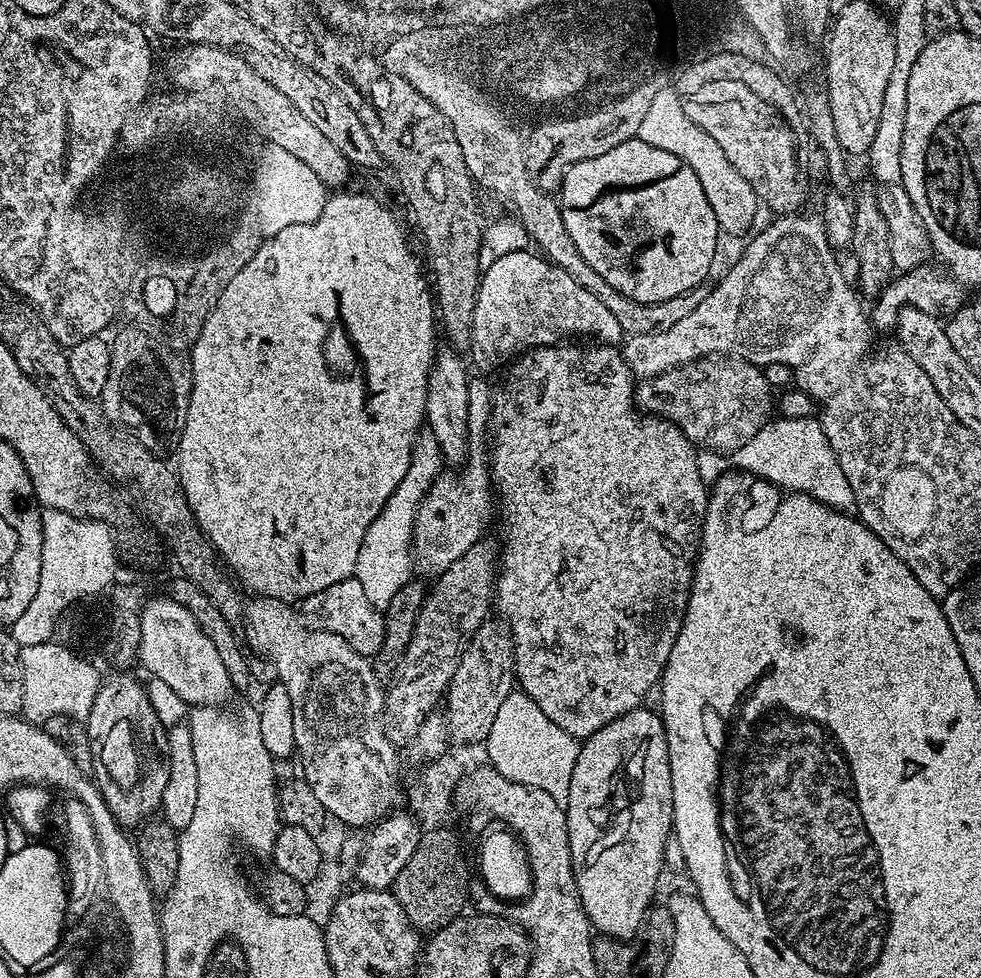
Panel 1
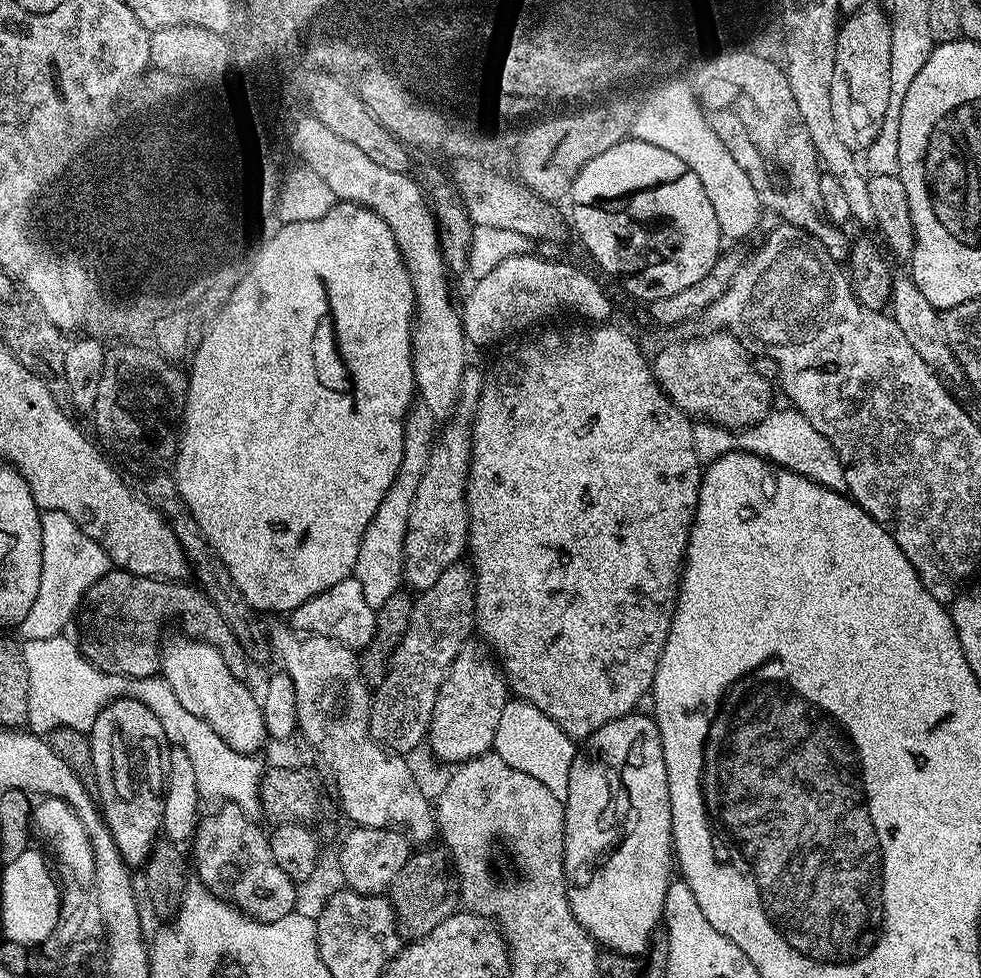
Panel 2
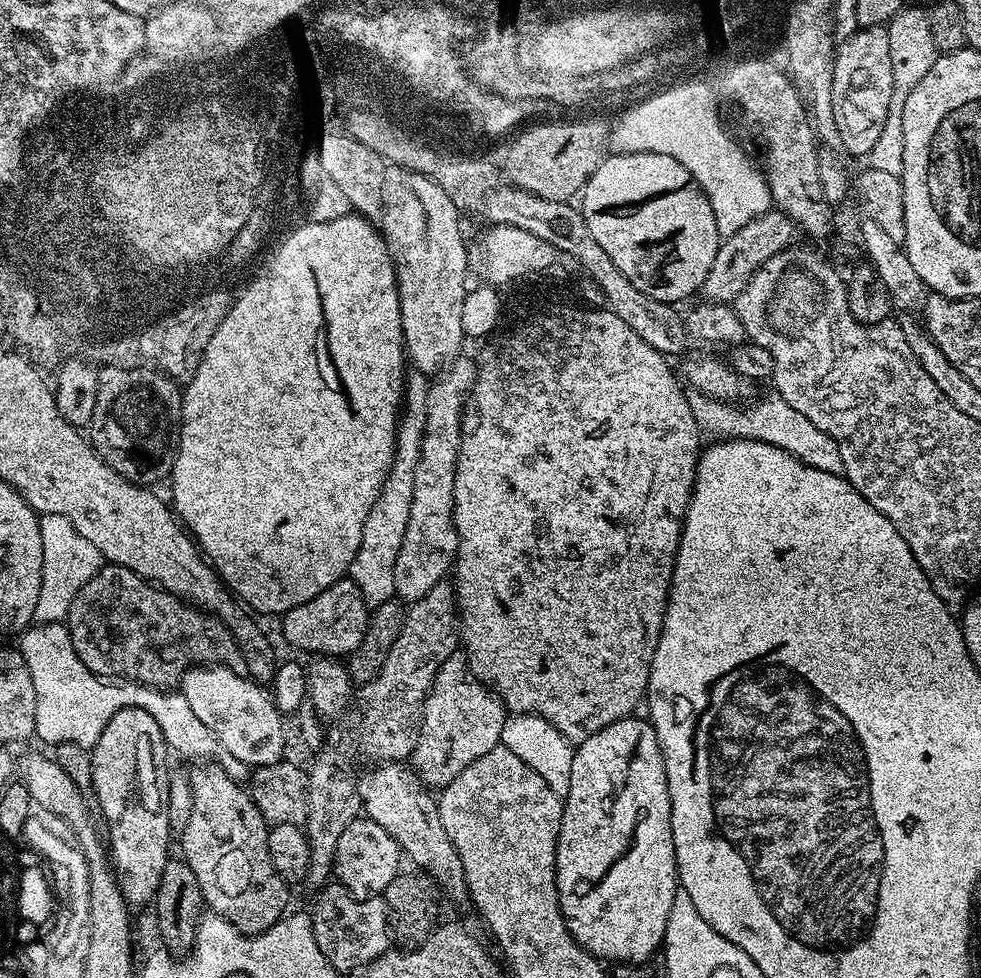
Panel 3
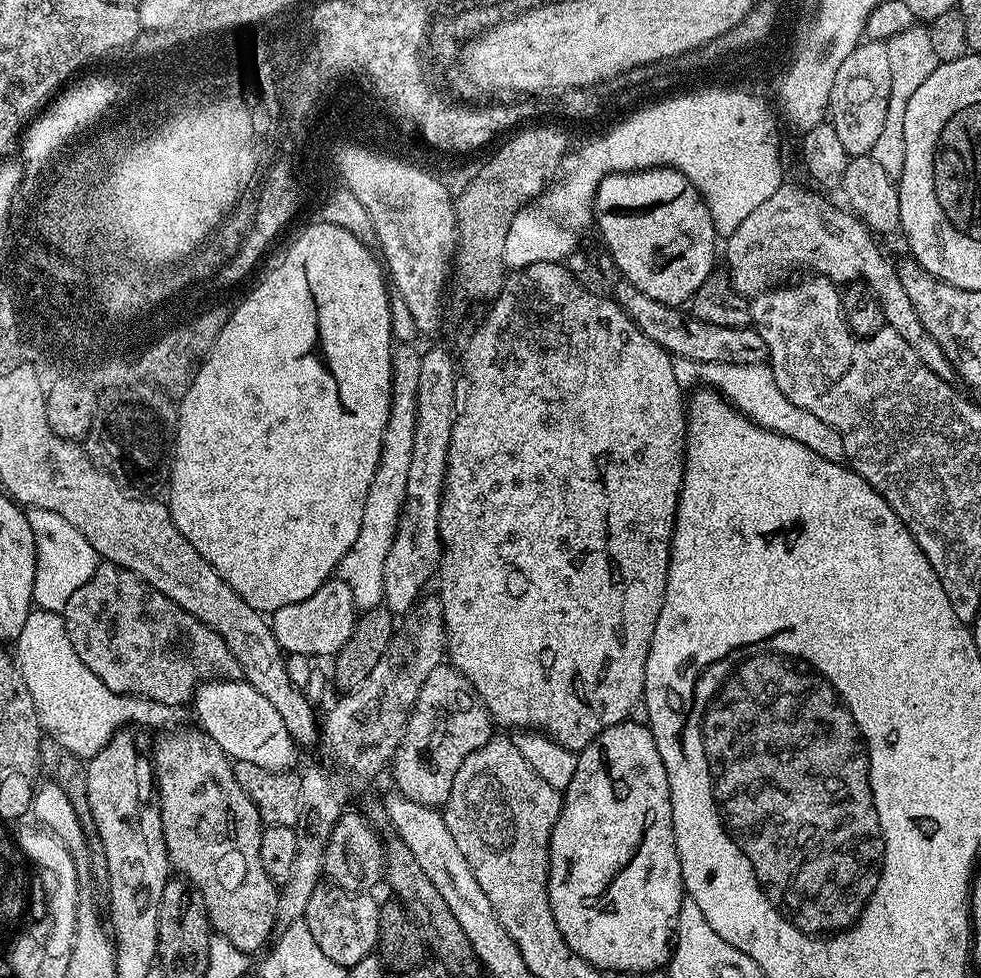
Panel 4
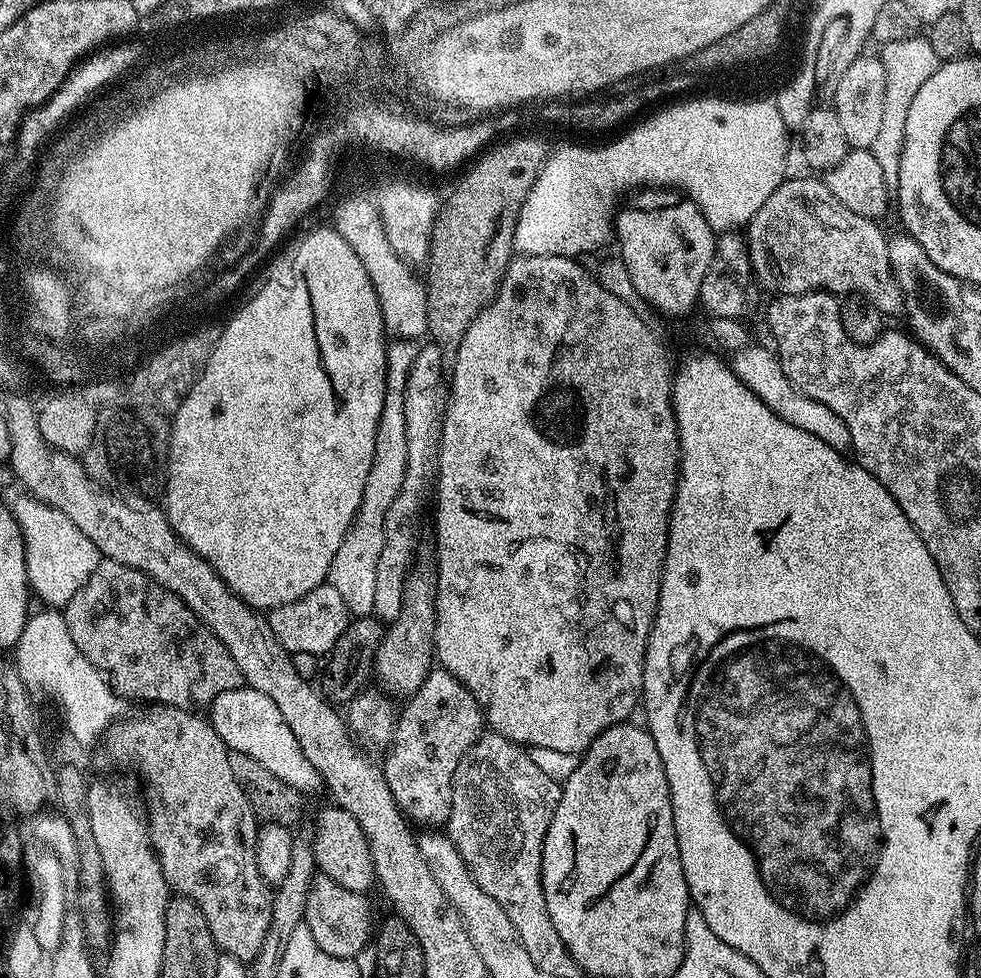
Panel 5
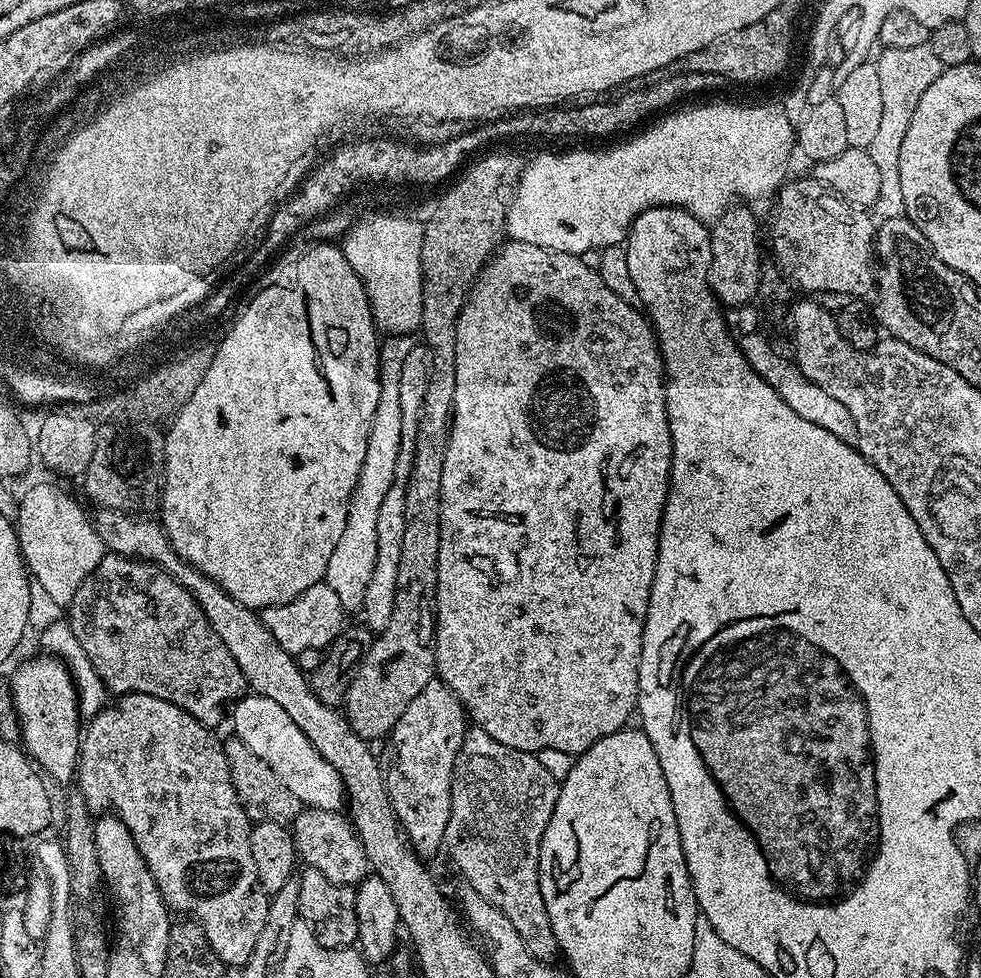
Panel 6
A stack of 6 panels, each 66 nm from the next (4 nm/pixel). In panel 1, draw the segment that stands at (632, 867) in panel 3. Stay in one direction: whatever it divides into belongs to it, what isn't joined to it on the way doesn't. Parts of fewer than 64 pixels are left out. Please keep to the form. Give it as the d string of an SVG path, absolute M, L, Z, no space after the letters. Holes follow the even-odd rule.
M648 706L630 710L626 714L622 714L622 718L614 718L614 722L602 726L602 730L598 730L581 743L578 762L574 762L574 774L570 774L570 798L566 811L568 813L568 833L570 834L570 858L574 866L574 878L584 913L597 933L611 936L613 940L632 940L639 933L640 925L644 923L649 908L653 907L655 884L658 882L659 872L664 867L663 851L666 847L666 838L673 833L674 794L670 782L670 754L666 742L666 730L659 711L652 709L651 712Z

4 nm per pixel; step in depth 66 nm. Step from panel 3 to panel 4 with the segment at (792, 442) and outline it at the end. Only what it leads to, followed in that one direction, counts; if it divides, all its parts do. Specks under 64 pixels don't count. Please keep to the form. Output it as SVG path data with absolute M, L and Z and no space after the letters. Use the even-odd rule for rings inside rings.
M693 363L691 367L698 379L706 380L710 383L707 385L719 389L731 403L761 428L768 428L786 438L794 438L794 442L802 442L802 446L810 446L814 454L822 454L822 458L827 460L837 462L844 460L842 434L838 434L834 426L822 422L822 418L810 414L810 410L802 410L802 406L794 406L794 402L790 402L790 398L786 398L786 394L778 390L776 375L772 373L767 363L754 365Z

